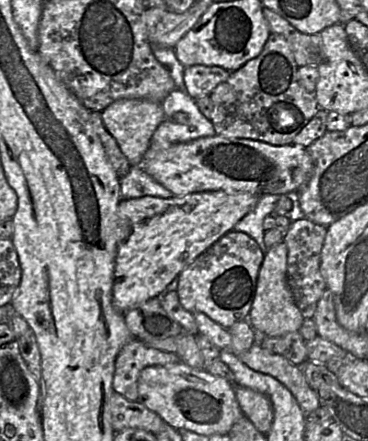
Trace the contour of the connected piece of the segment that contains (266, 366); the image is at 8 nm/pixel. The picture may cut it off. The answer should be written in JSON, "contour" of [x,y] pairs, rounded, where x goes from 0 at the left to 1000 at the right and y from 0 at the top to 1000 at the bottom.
{"contour":[[[696,780],[644,810],[685,839],[734,850],[766,868],[829,939],[870,923],[864,900],[834,868],[818,830],[799,828],[769,807],[736,800]]]}

